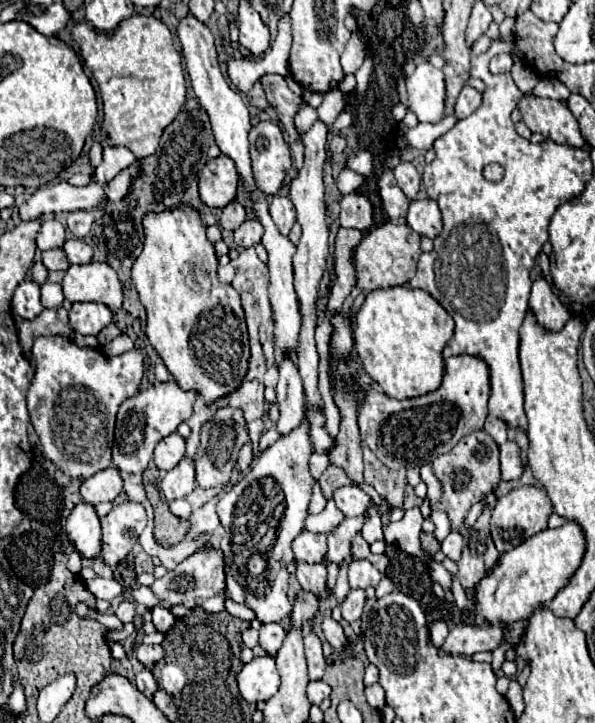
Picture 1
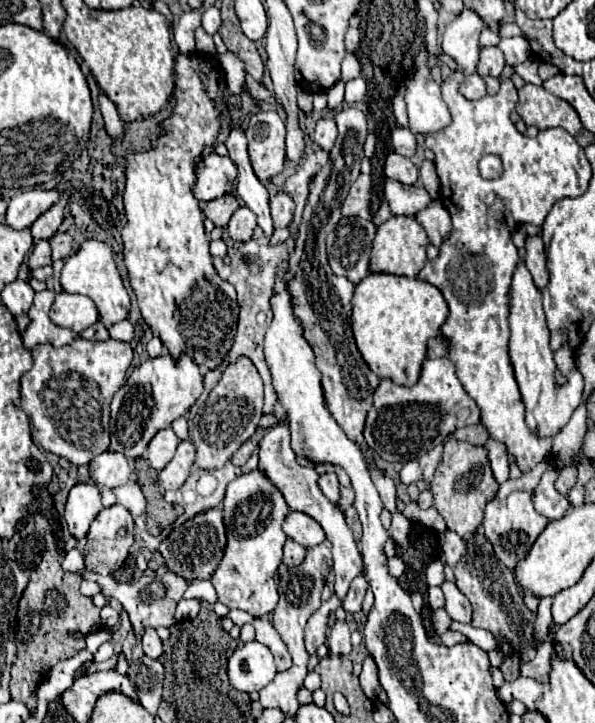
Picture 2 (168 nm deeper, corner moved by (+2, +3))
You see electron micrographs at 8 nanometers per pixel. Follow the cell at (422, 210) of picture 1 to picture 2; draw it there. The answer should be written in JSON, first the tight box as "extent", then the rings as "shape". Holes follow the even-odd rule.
{"extent":[416,200,452,246],"shape":[[[432,200],[432,204],[428,208],[424,208],[422,212],[416,214],[418,224],[424,226],[430,242],[434,246],[442,244],[442,238],[450,232],[452,224],[450,224],[450,216],[446,212],[446,208],[442,206],[440,200]]]}

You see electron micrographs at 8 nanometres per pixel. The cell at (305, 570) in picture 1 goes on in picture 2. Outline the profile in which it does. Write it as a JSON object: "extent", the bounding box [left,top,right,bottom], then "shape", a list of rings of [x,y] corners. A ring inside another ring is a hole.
{"extent":[284,538,306,568],"shape":[[[288,538],[284,544],[284,564],[288,568],[296,568],[298,564],[302,564],[304,558],[306,558],[306,550],[298,542]]]}

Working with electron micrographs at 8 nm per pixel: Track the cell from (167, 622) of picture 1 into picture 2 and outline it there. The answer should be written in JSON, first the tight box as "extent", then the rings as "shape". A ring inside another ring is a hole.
{"extent":[142,628,162,658],"shape":[[[146,628],[146,632],[142,634],[142,648],[144,648],[144,654],[150,658],[158,658],[162,654],[162,640],[158,638],[154,628]]]}

